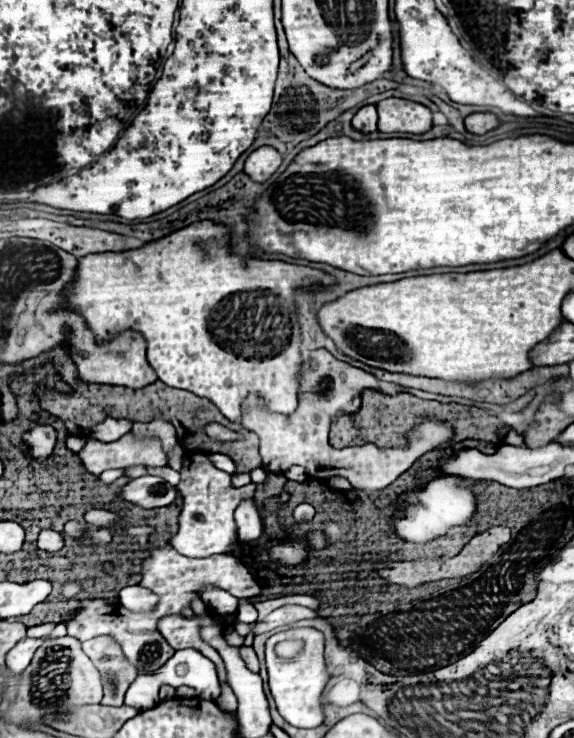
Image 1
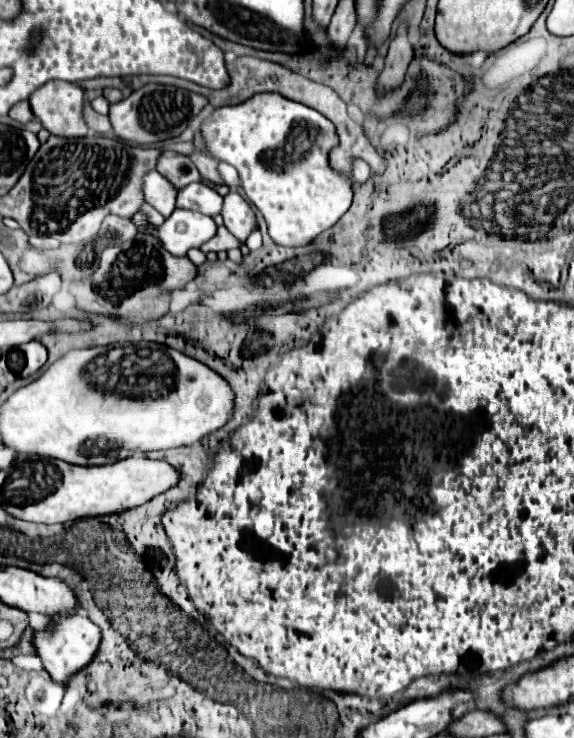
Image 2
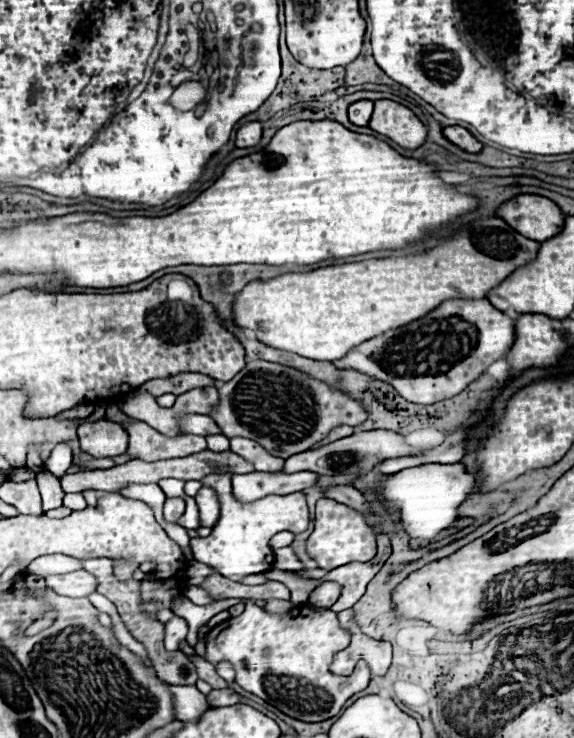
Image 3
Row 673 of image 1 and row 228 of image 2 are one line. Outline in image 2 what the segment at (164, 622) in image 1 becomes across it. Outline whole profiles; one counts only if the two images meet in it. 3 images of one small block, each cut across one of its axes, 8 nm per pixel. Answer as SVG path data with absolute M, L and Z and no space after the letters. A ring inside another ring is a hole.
M220 226L218 232L214 234L214 238L210 238L200 250L202 252L210 252L210 250L220 252L220 250L230 250L230 248L238 248L238 246L240 246L240 242L224 226Z

